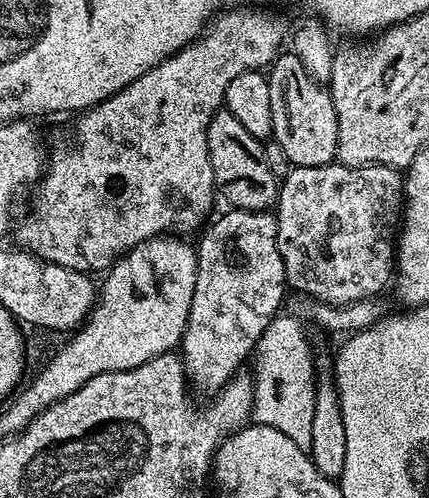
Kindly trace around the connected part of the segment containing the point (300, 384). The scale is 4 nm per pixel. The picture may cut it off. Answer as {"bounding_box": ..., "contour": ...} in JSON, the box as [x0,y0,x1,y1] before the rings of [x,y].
{"bounding_box":[252,316,316,439],"contour":[[[275,316],[264,328],[264,336],[258,342],[253,357],[254,409],[252,418],[257,425],[276,428],[297,439],[298,426],[309,428],[314,411],[316,365],[310,352],[310,342],[302,331],[303,323],[297,317]]]}

